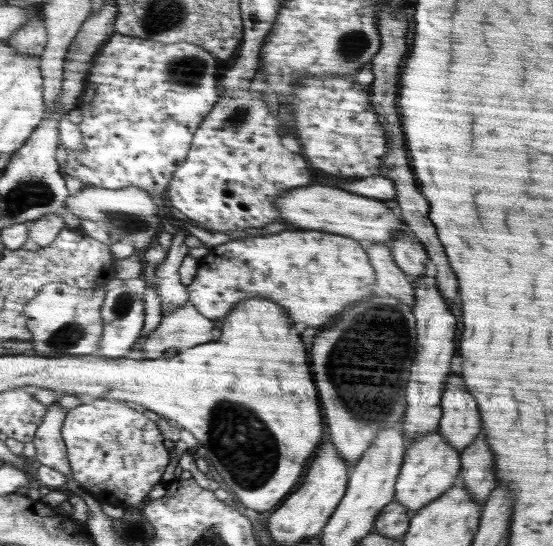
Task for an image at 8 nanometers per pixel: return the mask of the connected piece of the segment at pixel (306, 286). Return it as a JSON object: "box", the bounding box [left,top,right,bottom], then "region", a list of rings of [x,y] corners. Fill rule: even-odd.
{"box":[187,230,376,328],"region":[[[286,230],[286,232],[280,232],[280,234],[272,234],[272,236],[254,236],[252,238],[234,239],[228,241],[217,247],[209,248],[207,254],[202,258],[199,258],[198,272],[194,276],[194,280],[187,287],[189,295],[189,304],[192,304],[196,308],[199,314],[202,314],[208,319],[223,320],[228,317],[228,314],[232,311],[233,307],[236,307],[240,302],[246,301],[250,298],[262,298],[268,301],[274,302],[285,310],[288,314],[288,318],[292,322],[304,322],[306,326],[312,326],[312,328],[322,328],[322,326],[328,326],[326,322],[334,322],[338,318],[338,314],[345,310],[344,306],[354,305],[356,302],[364,301],[374,295],[371,287],[376,285],[376,275],[372,265],[370,264],[368,255],[365,250],[360,248],[360,243],[352,238],[344,238],[344,236],[338,236],[338,234],[328,234],[328,232],[318,232],[318,230]]]}

